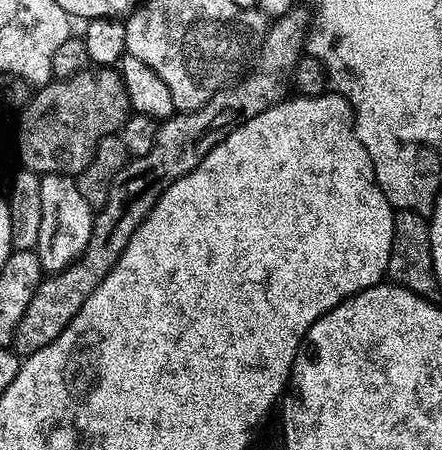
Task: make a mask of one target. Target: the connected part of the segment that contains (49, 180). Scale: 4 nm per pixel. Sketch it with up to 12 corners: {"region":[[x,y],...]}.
{"region":[[69,174],[40,177],[43,271],[79,258],[95,211]]}

